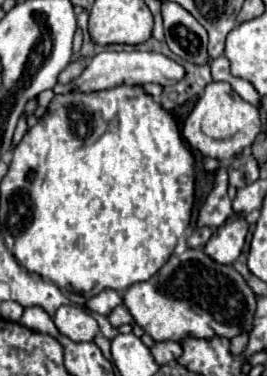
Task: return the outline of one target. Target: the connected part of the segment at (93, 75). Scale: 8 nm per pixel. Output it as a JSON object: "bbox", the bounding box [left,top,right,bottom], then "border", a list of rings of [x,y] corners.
{"bbox":[52,52,184,94],"border":[[[100,52],[96,54],[92,60],[88,60],[84,72],[68,82],[68,84],[56,84],[52,88],[54,94],[68,94],[68,92],[100,92],[100,90],[110,90],[116,86],[138,86],[138,84],[146,84],[146,82],[156,82],[160,86],[172,86],[176,84],[180,78],[184,76],[184,68],[180,64],[176,64],[174,60],[170,60],[164,54],[158,52]]]}

